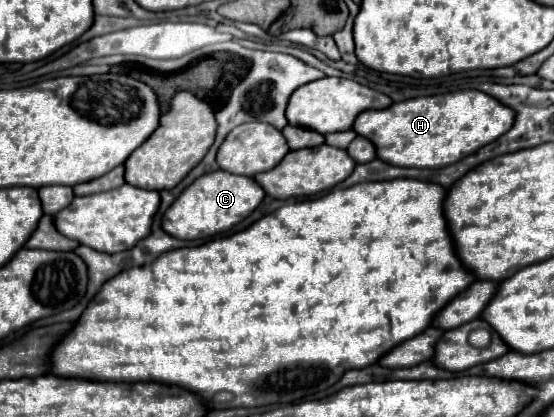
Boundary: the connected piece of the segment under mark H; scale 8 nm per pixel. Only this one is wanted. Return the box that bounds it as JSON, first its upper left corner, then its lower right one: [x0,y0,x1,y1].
[354,90,516,168]

